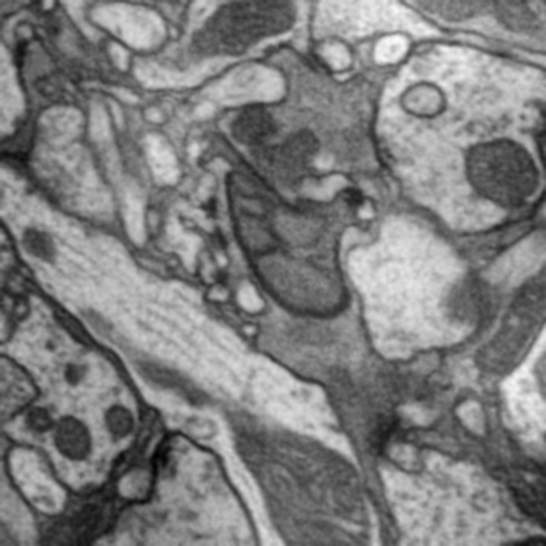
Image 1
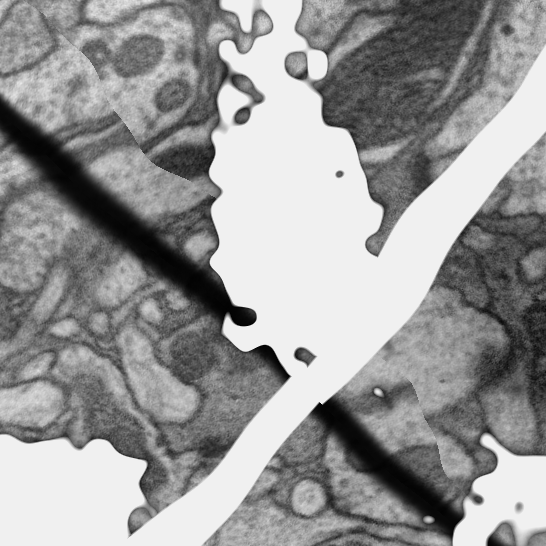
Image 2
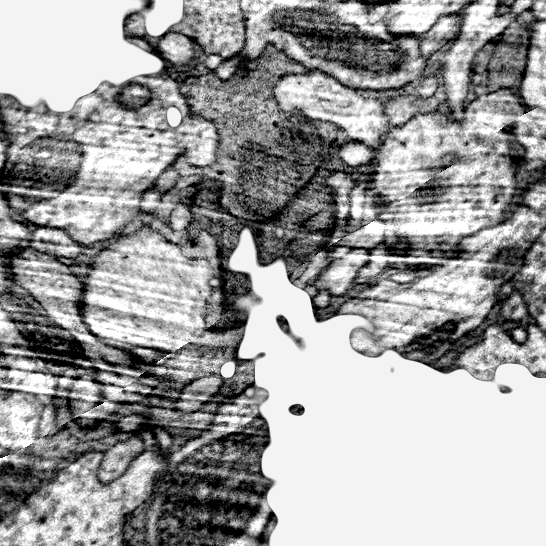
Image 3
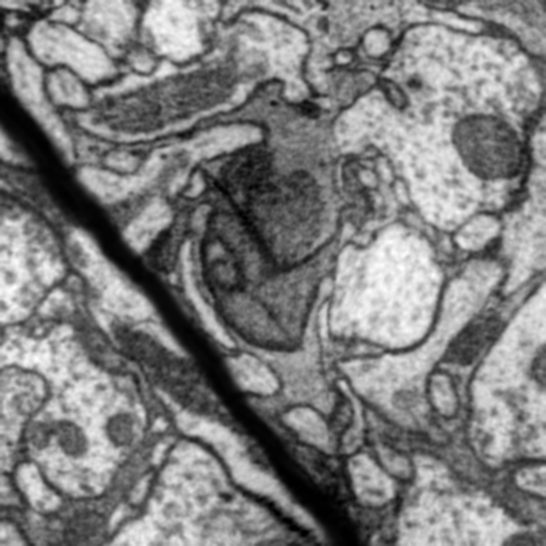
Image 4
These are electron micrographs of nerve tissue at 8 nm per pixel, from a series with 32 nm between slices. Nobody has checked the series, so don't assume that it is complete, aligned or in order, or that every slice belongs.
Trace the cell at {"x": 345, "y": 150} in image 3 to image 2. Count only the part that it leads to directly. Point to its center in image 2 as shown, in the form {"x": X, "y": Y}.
{"x": 151, "y": 309}

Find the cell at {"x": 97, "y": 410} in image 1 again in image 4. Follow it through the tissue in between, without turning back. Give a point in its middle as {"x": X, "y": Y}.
{"x": 89, "y": 426}

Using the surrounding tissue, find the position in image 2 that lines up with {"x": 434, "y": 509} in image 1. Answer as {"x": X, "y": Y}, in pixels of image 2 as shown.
{"x": 533, "y": 155}

